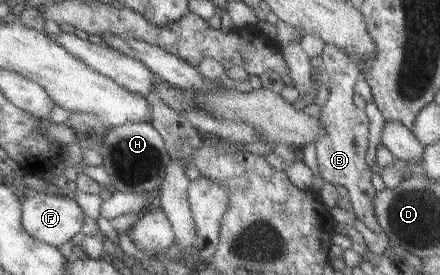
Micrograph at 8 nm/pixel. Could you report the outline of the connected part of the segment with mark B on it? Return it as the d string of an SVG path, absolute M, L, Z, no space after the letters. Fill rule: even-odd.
M332 44L324 45L315 62L318 73L326 82L330 92L326 100L321 102L319 111L320 124L324 126L324 134L314 142L315 158L318 174L323 182L333 185L342 192L350 202L350 212L362 222L368 230L380 235L380 226L374 218L372 198L375 190L370 183L370 169L366 166L366 144L368 144L368 120L362 109L352 105L353 86L359 75L358 56L348 56L348 52L340 50Z

